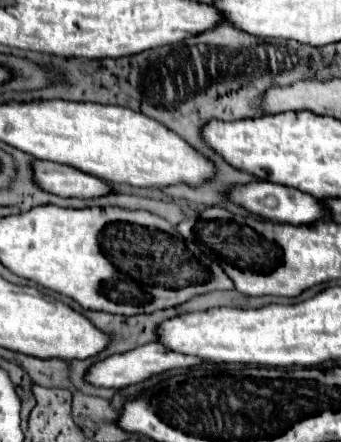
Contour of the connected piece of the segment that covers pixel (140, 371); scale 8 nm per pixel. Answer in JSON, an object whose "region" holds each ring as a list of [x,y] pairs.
{"region":[[[148,343],[148,345],[140,347],[140,349],[132,349],[132,351],[122,353],[122,355],[112,355],[112,357],[108,357],[104,361],[94,363],[92,369],[88,371],[86,379],[92,385],[98,385],[98,387],[116,387],[116,389],[122,389],[122,387],[128,387],[128,385],[136,385],[136,383],[148,381],[150,377],[160,375],[164,371],[194,367],[194,365],[200,365],[200,363],[204,363],[204,359],[192,357],[192,355],[184,355],[184,353],[176,353],[176,351],[168,349],[168,347],[164,347],[162,343]]]}

